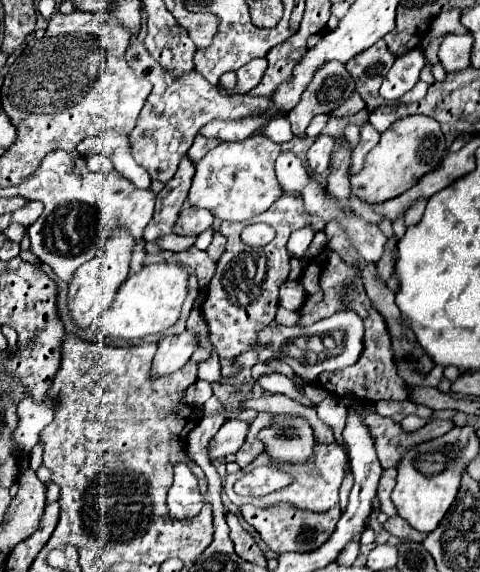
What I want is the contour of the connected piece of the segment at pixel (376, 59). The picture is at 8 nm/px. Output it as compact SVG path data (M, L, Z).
M380 39L364 53L352 57L352 61L348 61L346 65L346 69L352 73L356 81L356 91L362 95L370 111L374 111L378 105L384 105L384 99L378 95L378 89L394 59L396 57L386 47L386 41Z

